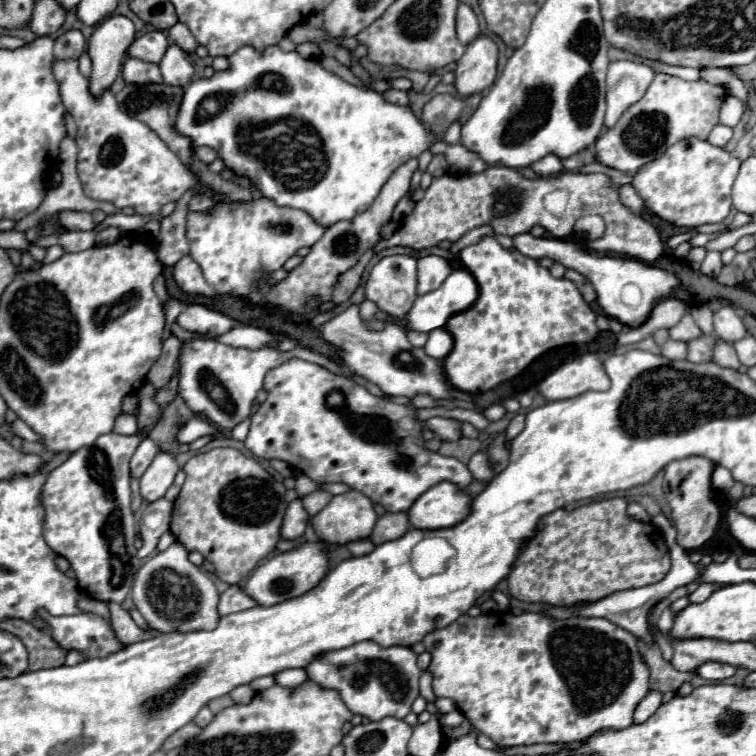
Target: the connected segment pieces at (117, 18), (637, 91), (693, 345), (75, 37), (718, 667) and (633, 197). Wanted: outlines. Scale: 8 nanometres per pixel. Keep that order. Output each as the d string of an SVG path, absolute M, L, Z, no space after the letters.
M111 14L101 20L91 38L87 54L93 60L91 92L99 96L105 88L109 88L119 76L121 64L127 58L127 48L135 40L135 26L127 16Z
M619 60L609 64L607 72L607 112L605 112L605 126L613 128L621 114L641 100L647 92L649 84L653 82L655 72L641 62Z
M701 336L687 344L687 360L689 362L709 362L711 348L715 344L715 336Z
M69 30L59 36L59 50L55 52L57 60L79 58L85 52L85 38L79 30Z
M709 662L709 664L701 664L701 668L695 670L697 676L705 678L705 680L711 680L711 682L717 682L717 680L725 680L729 676L735 674L735 666L731 664L723 664L723 662Z
M621 184L619 186L619 200L627 206L627 208L631 208L635 214L641 214L645 208L643 208L643 200L637 196L637 192L635 192L635 188L631 186L631 184Z

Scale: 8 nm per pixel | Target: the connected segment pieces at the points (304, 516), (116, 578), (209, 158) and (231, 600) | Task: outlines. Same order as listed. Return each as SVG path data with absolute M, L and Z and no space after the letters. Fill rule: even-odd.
M293 500L289 506L287 506L287 512L285 512L285 518L283 518L283 526L281 526L281 538L285 540L297 540L303 536L305 532L305 524L309 520L309 514L303 510L301 506L301 500Z
M149 424L141 428L137 434L121 436L115 432L103 434L95 440L95 444L83 446L75 450L67 462L63 462L59 468L55 468L41 490L41 504L45 504L45 518L43 518L43 536L49 548L61 556L65 556L71 562L71 568L75 570L79 588L101 602L117 602L123 604L131 586L133 576L139 570L141 562L137 560L137 550L133 546L135 542L135 518L131 512L131 488L129 488L129 460L141 440L149 436L149 432L155 428L155 424Z
M193 146L193 154L195 154L195 158L201 160L203 164L209 164L209 162L213 162L213 160L217 158L215 150L213 150L213 148L207 148L207 146Z
M229 586L221 598L219 598L219 616L227 616L227 614L233 614L233 612L239 612L239 610L247 610L247 608L253 608L255 606L255 600L251 600L239 586Z

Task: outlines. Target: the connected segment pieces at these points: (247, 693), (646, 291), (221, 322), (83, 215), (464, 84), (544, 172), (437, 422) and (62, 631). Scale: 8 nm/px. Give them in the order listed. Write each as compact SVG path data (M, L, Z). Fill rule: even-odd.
M239 686L231 692L231 698L235 700L235 704L249 704L249 700L253 700L255 692L249 686Z
M525 232L525 234L513 236L513 246L523 256L553 258L555 262L561 262L565 268L573 268L579 274L587 276L597 290L597 302L605 310L605 314L611 318L617 318L621 324L627 324L631 328L641 326L647 320L655 302L669 296L680 283L675 274L665 272L655 266L647 266L633 258L623 260L623 258L613 258L613 256L591 254L583 246L581 234L573 234L567 240L555 240L555 238L535 238L533 240L533 236Z
M189 304L177 316L177 324L183 330L189 330L193 334L199 334L205 338L217 338L217 336L229 332L237 322L217 310L203 306L203 304Z
M61 212L61 224L67 230L95 230L97 226L89 212Z
M479 36L473 42L467 44L465 54L457 60L457 68L455 68L455 88L459 96L471 96L477 92L483 92L485 88L489 88L495 80L497 74L497 46L491 38L487 36Z
M551 154L551 156L545 156L545 158L537 160L537 162L533 162L529 168L539 176L551 176L551 174L557 174L559 170L563 170L563 164L561 164L561 160L557 156Z
M435 416L435 418L429 418L425 422L425 426L429 430L433 430L441 440L459 440L461 438L461 422L457 422L453 418Z
M41 610L41 616L45 618L53 639L67 651L81 650L87 658L103 658L121 648L111 626L95 614L47 616Z

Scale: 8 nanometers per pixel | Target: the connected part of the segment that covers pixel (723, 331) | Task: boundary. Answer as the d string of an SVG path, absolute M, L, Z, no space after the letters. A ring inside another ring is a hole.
M725 306L715 312L715 334L721 340L733 344L733 342L745 338L747 330L743 326L743 320L737 316L737 312L733 308Z

